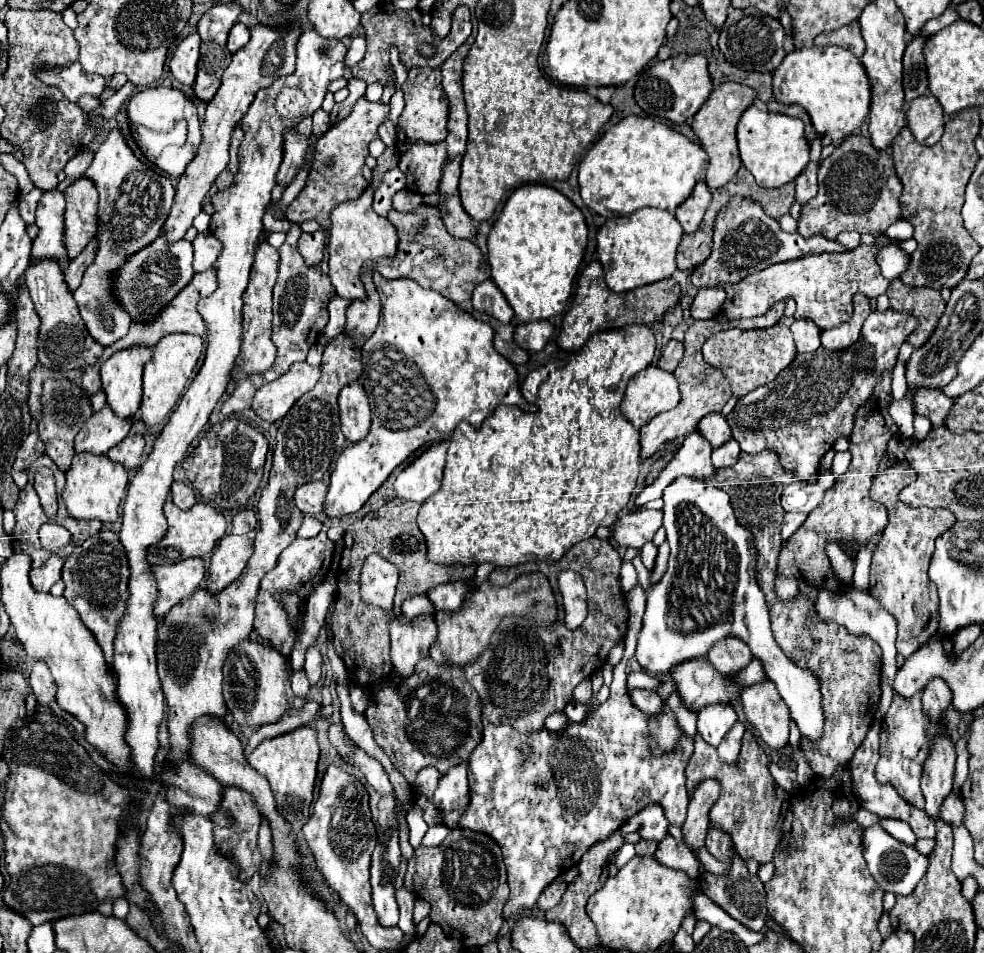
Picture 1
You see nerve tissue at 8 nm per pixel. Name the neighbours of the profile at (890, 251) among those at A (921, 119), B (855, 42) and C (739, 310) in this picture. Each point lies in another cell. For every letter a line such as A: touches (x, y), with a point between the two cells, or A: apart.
A: apart
B: apart
C: touches (877, 261)

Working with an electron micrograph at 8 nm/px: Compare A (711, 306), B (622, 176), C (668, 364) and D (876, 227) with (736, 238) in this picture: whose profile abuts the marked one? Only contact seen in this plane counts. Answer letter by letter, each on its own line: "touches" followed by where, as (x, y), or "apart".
A: touches (711, 286)
B: apart
C: apart
D: touches (815, 234)

